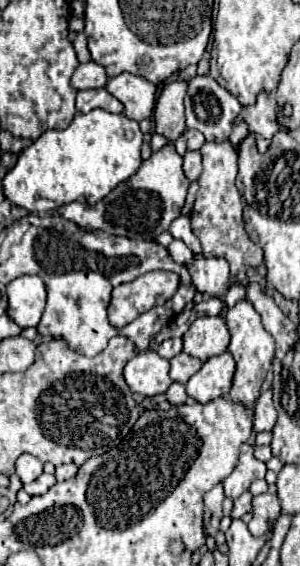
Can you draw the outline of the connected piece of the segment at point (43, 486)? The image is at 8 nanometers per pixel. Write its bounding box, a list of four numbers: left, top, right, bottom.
[23,474,56,496]

